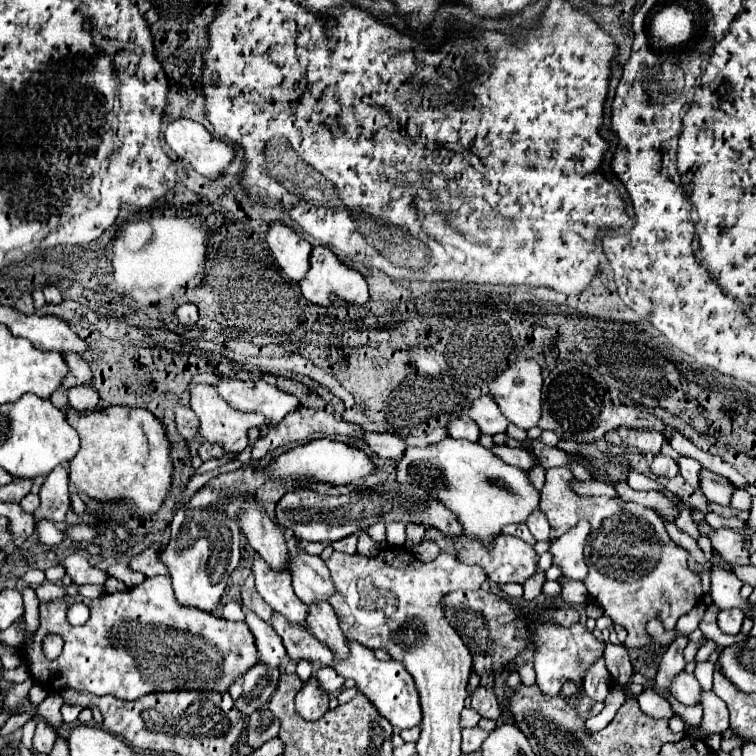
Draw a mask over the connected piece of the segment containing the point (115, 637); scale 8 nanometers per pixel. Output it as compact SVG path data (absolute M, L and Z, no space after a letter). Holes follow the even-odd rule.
M152 576L146 578L140 586L116 594L104 594L96 600L88 600L78 594L64 600L40 602L38 612L40 612L38 630L54 632L64 638L62 654L54 662L46 660L42 652L44 636L28 636L24 616L16 620L20 632L24 632L24 642L14 650L20 654L20 658L24 654L32 678L40 682L48 692L74 688L78 692L84 690L94 696L112 694L120 700L136 700L138 696L146 696L148 692L182 692L182 690L228 692L228 688L236 682L236 678L244 676L244 672L248 672L248 668L252 668L252 664L258 662L254 638L246 622L230 622L214 614L200 612L200 608L184 608L182 604L176 604L172 582L168 576ZM74 602L84 602L90 608L90 620L84 626L72 626L66 620L66 608Z

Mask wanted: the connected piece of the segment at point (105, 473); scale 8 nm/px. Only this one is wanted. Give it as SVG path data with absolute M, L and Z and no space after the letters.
M112 406L100 412L80 414L76 410L68 410L68 422L80 436L80 450L68 462L70 464L70 484L74 484L86 496L98 502L122 502L128 506L134 518L146 518L160 510L170 488L172 488L172 442L166 436L164 424L148 410L128 408L128 406Z

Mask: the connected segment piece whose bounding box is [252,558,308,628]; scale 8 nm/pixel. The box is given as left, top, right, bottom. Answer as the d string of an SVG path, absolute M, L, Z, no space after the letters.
M254 560L252 572L256 576L256 588L274 612L282 614L290 624L308 628L308 606L292 592L292 580L288 572L272 572L264 560Z

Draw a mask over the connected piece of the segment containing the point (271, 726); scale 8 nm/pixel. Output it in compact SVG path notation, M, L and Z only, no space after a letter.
M266 708L266 710L256 710L250 718L248 718L248 744L254 748L260 748L266 740L272 740L278 736L280 730L280 720L276 720L276 716Z

